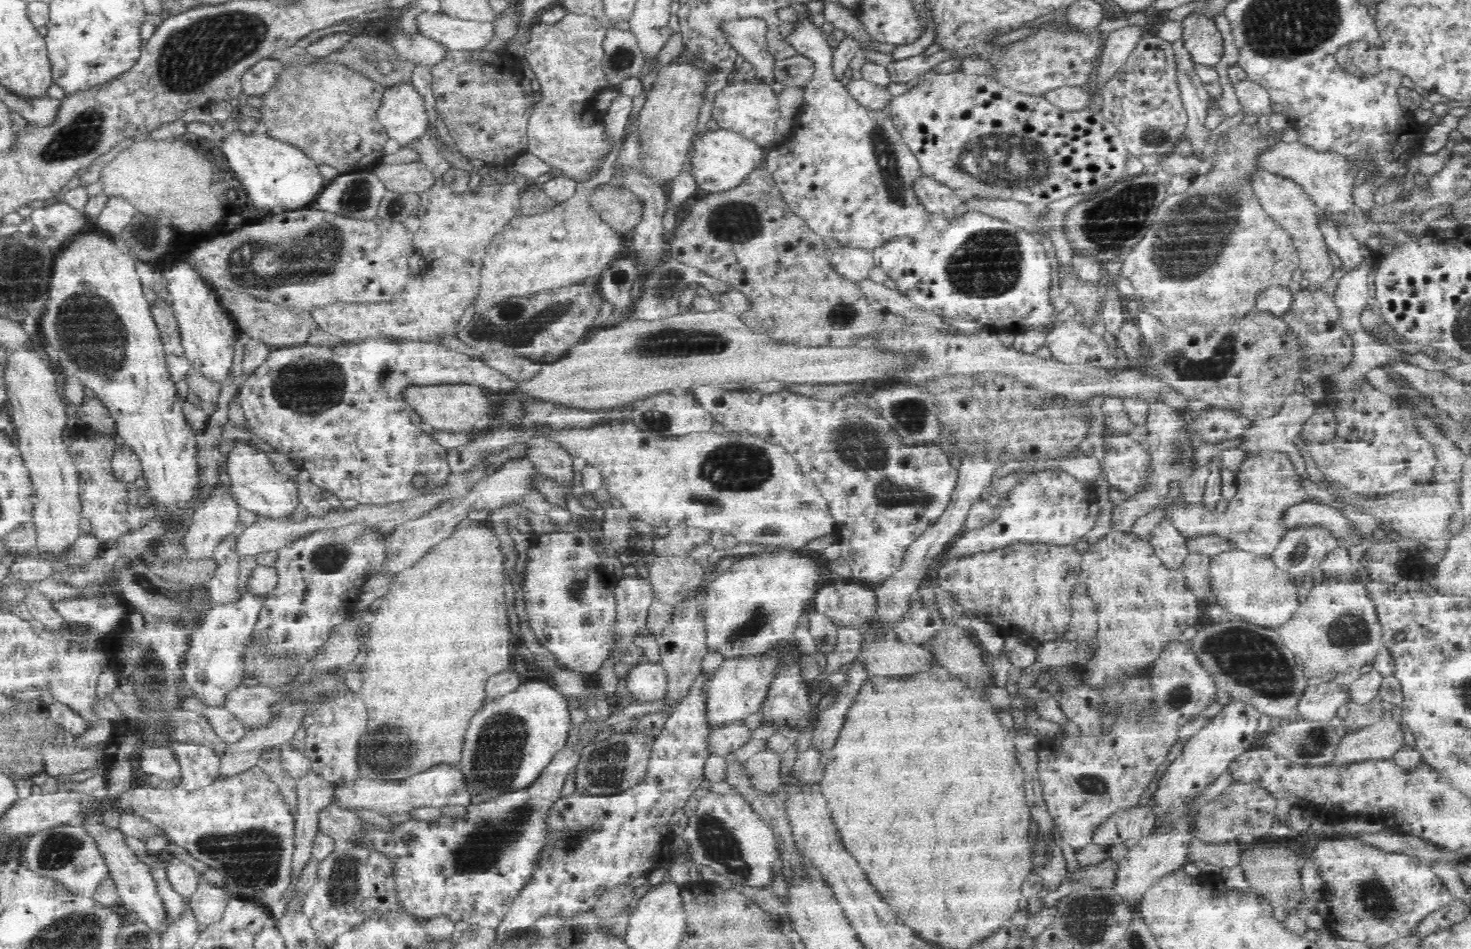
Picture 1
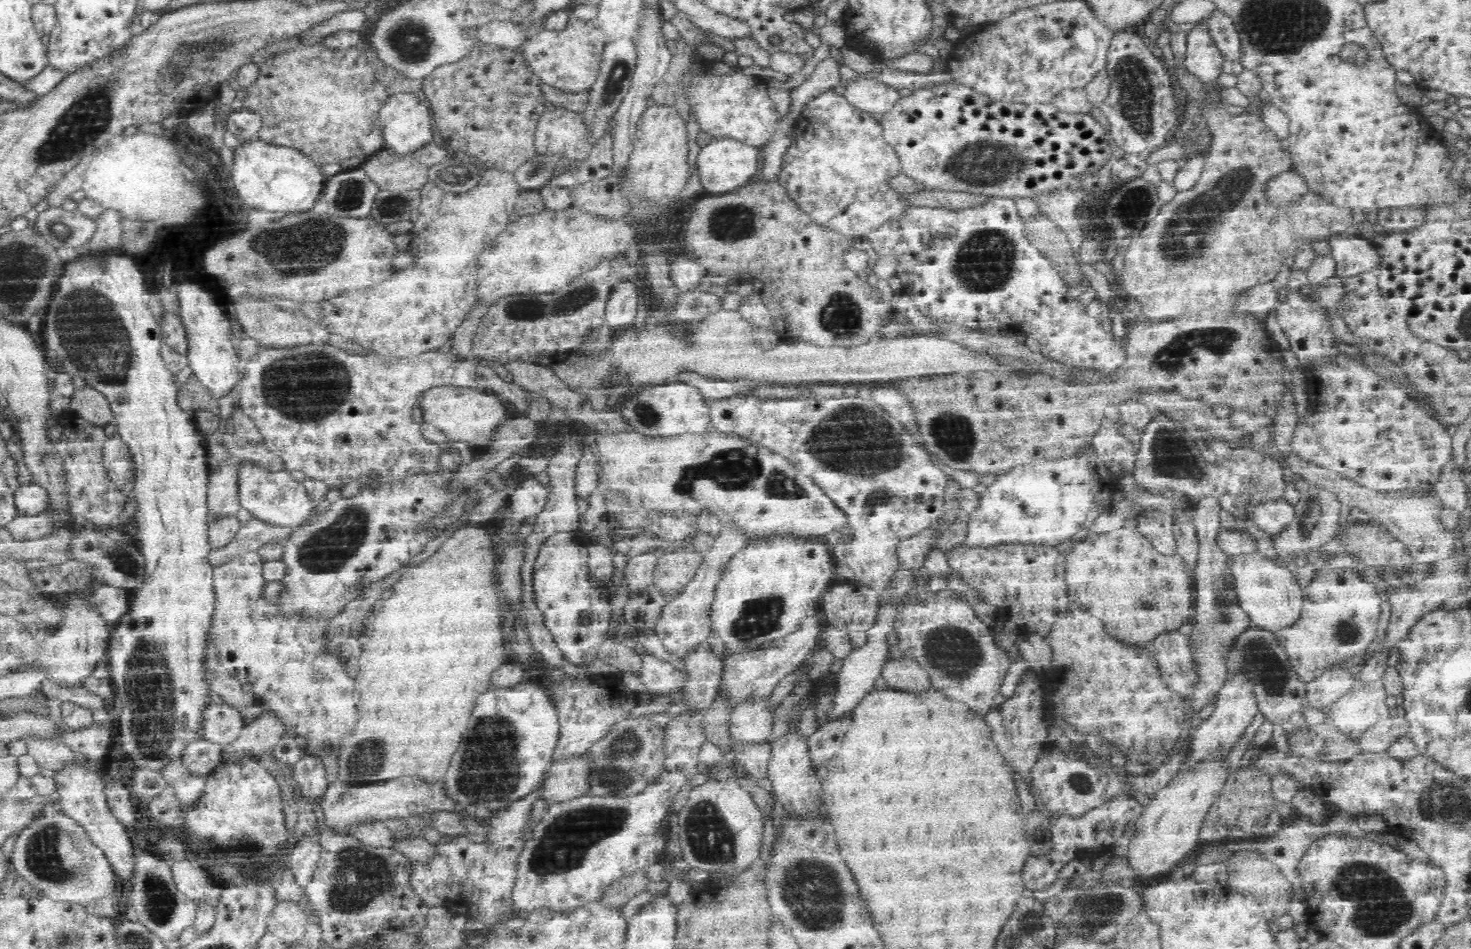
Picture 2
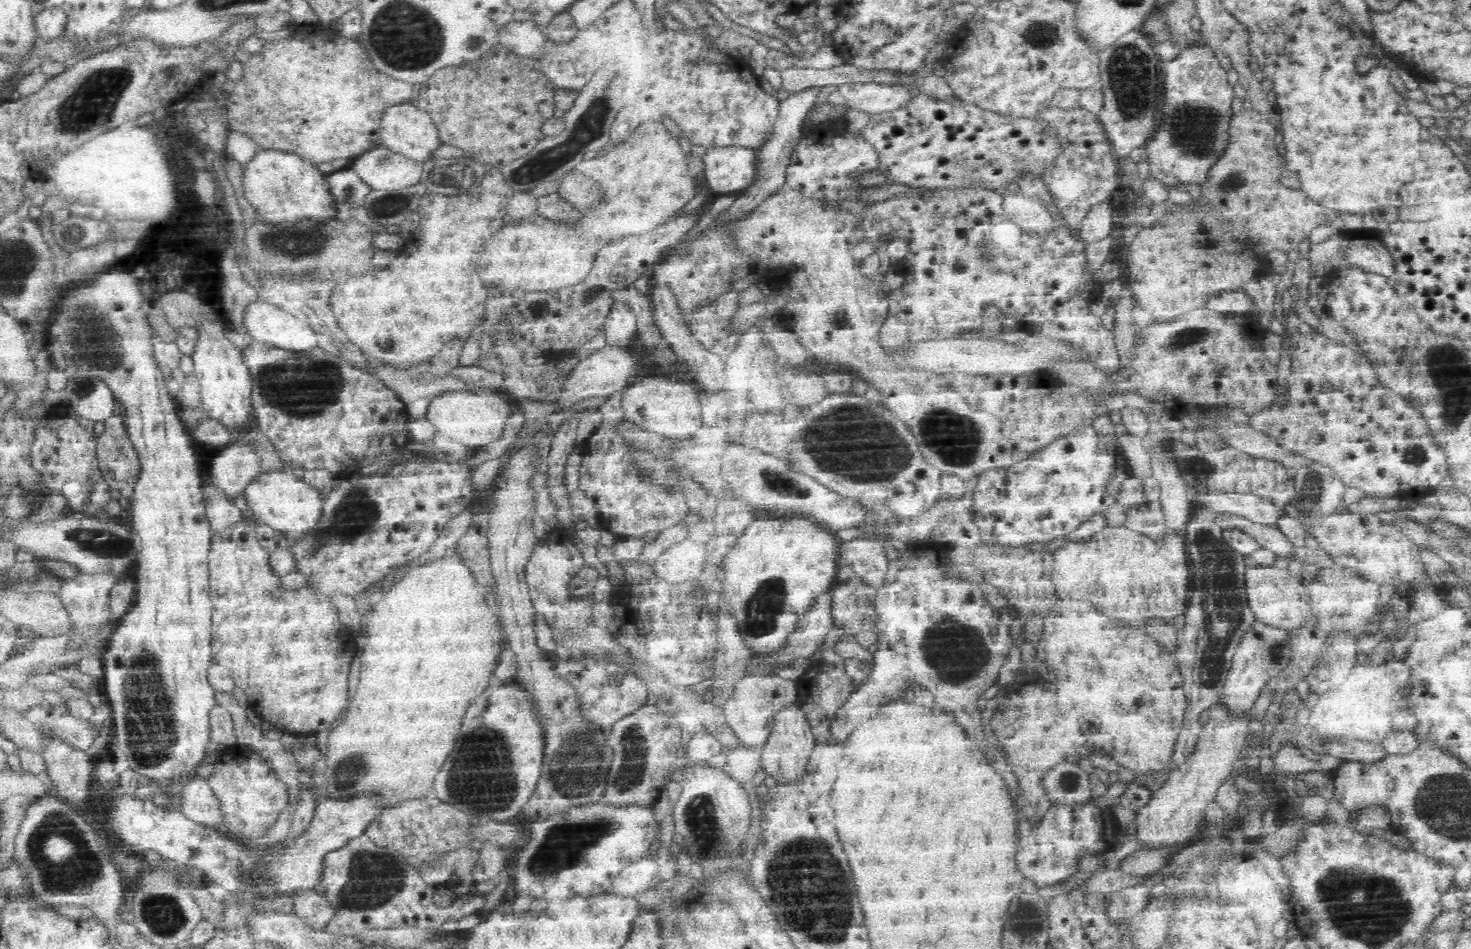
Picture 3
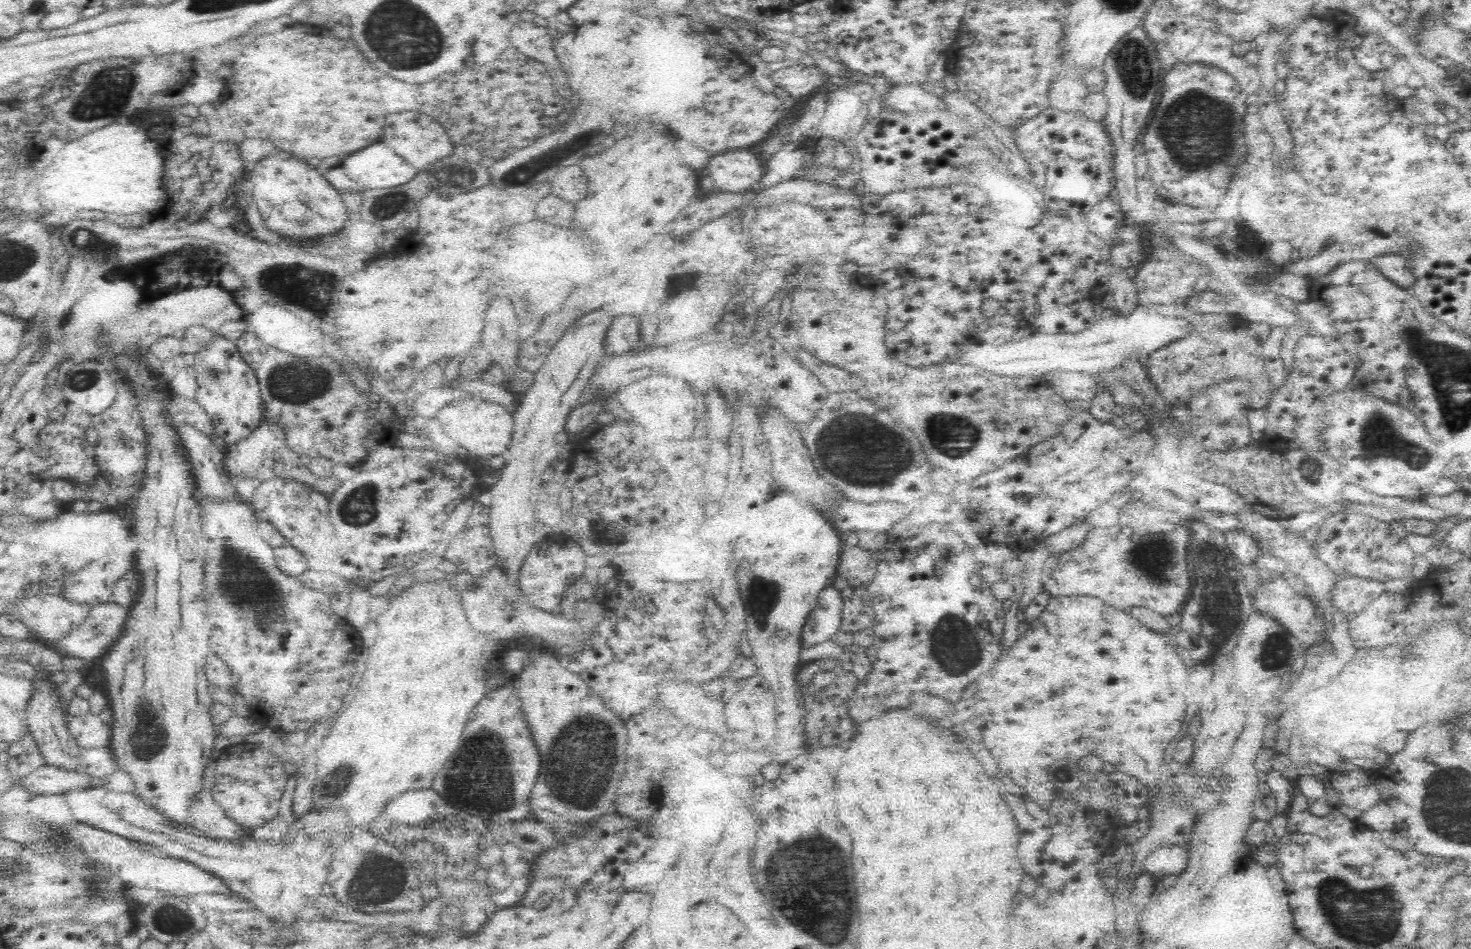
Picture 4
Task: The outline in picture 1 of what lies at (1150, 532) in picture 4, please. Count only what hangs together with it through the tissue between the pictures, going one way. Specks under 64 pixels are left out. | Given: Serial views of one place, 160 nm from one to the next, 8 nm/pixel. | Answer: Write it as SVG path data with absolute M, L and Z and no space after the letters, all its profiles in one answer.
M1133 530L1110 531L1098 542L1090 543L1088 550L1082 552L1078 581L1086 588L1087 597L1098 614L1097 650L1081 669L1082 683L1092 688L1099 689L1104 684L1126 680L1130 673L1152 666L1170 641L1178 640L1186 628L1197 624L1203 611L1199 598L1189 589L1183 571L1166 567L1149 542L1139 538Z

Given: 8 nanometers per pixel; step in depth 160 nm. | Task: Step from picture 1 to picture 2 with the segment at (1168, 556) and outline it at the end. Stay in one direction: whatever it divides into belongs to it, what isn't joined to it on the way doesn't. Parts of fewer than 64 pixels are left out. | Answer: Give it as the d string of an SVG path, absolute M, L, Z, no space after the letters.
M1141 509L1137 517L1135 529L1148 539L1156 551L1166 555L1177 553L1172 516L1156 509Z

